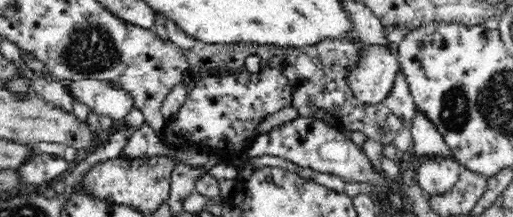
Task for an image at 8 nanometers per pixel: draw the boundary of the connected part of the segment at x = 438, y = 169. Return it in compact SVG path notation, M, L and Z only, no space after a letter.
M428 160L418 167L419 186L425 194L443 196L452 191L462 172L452 160Z

